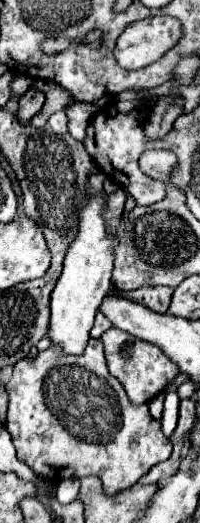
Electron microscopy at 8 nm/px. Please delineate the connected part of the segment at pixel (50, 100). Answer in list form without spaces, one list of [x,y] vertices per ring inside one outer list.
[[[43,82],[43,92],[45,92],[45,106],[41,108],[41,112],[31,120],[31,124],[35,126],[35,128],[43,128],[45,126],[45,122],[47,122],[47,118],[55,112],[55,110],[65,110],[65,106],[69,106],[69,104],[73,104],[75,100],[71,98],[71,94],[65,90],[65,88],[61,88],[61,86],[57,86],[55,82]]]

